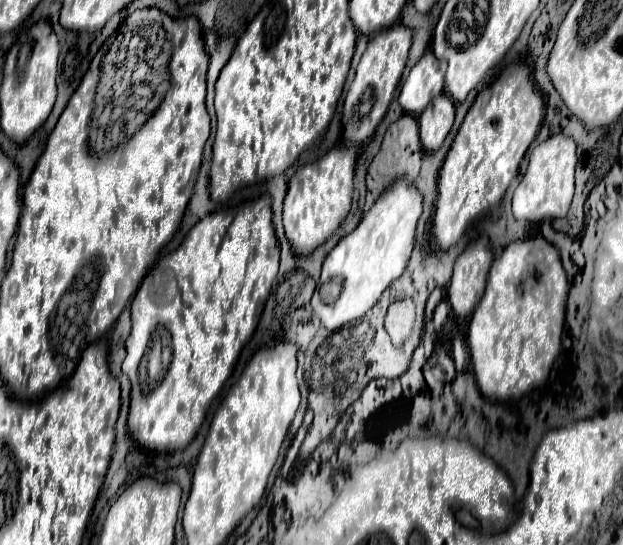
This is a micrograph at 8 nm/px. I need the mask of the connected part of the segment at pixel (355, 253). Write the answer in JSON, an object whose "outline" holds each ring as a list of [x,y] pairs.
{"outline":[[[396,181],[378,197],[358,227],[342,237],[328,253],[312,295],[312,309],[328,331],[336,331],[344,323],[364,317],[364,313],[376,305],[384,289],[402,275],[414,249],[414,233],[420,215],[422,195],[418,189],[406,181]]]}

